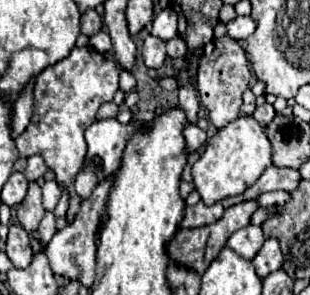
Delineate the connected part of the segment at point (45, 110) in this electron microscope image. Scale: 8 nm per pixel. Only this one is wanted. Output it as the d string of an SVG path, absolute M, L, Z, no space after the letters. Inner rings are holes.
M74 47L68 57L46 67L36 77L34 87L34 113L30 125L16 139L16 147L20 157L42 155L48 169L54 171L56 183L68 191L70 207L66 213L66 221L72 223L76 213L80 211L80 195L74 191L76 175L84 169L86 159L86 141L84 131L88 125L96 121L96 111L102 103L112 101L118 91L118 69L112 61L108 61L102 53L88 47Z

